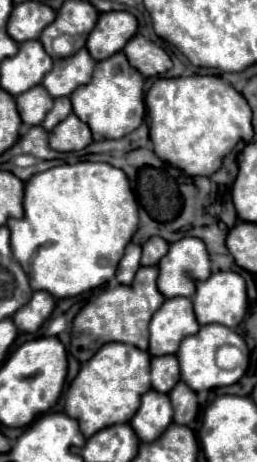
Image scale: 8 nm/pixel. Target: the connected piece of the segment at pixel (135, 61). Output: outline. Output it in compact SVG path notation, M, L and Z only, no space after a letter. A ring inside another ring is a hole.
M135 34L135 38L127 42L123 52L127 54L131 66L135 66L143 76L157 76L171 68L171 58L167 56L167 52L141 34Z

